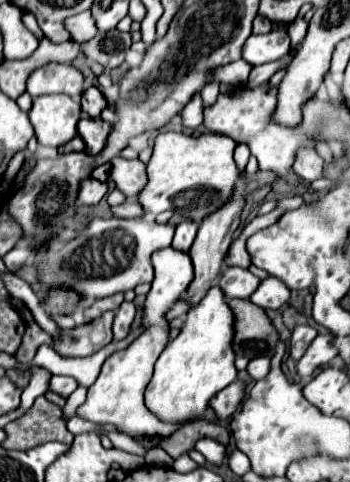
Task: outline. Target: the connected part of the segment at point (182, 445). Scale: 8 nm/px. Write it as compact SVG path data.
M198 419L198 421L182 425L172 435L162 439L160 447L166 453L170 453L174 459L178 459L182 453L188 453L190 449L194 449L194 443L202 437L214 437L214 439L220 439L220 441L226 443L228 441L228 431L220 423Z

